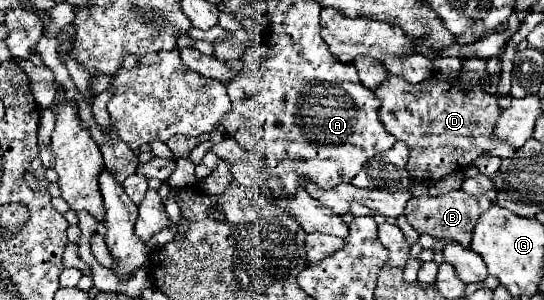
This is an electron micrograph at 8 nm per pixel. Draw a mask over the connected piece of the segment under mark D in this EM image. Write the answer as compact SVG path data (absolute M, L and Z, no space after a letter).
M389 76L375 94L383 102L379 120L389 134L409 146L407 172L413 180L435 182L451 172L467 168L481 154L507 158L517 152L493 136L501 110L497 106L497 98L483 92L483 88L467 92L461 88L459 80L441 82L437 78L429 78L421 84L409 84L399 76Z

